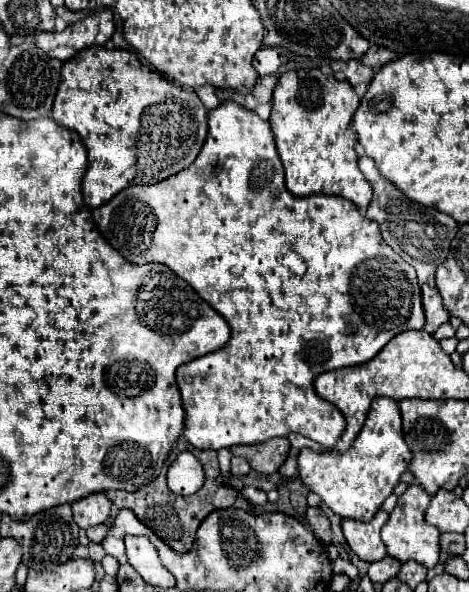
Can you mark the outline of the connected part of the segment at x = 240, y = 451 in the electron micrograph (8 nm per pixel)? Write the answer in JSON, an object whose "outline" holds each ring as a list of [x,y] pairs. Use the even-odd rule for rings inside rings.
{"outline":[[[273,438],[265,444],[253,444],[253,446],[237,446],[229,448],[233,456],[245,458],[253,470],[261,474],[273,474],[279,470],[279,466],[285,462],[289,452],[289,440],[287,438]]]}

